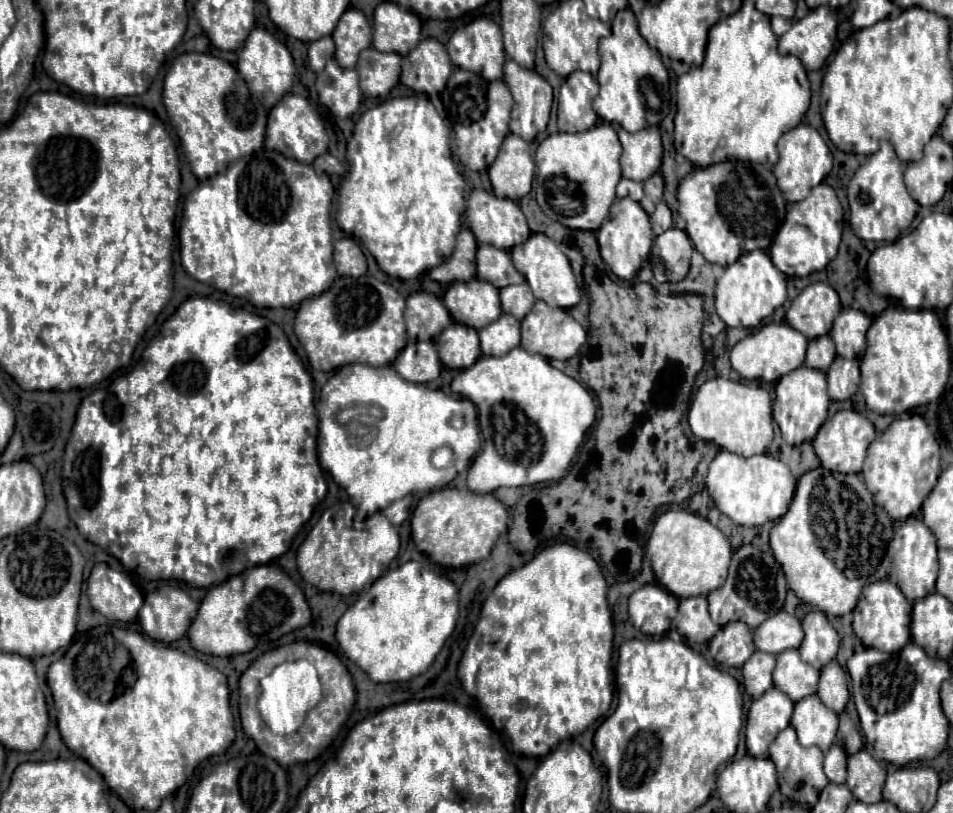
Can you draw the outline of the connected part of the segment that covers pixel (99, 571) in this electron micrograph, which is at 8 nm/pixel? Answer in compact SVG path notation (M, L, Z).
M106 563L94 565L88 577L88 597L92 609L112 621L134 621L144 603L144 596L131 577Z

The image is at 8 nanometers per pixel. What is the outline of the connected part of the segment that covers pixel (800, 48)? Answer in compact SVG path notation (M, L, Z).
M818 7L818 9L812 9L804 19L792 23L790 31L786 31L780 37L778 51L782 55L786 55L786 53L796 55L804 63L804 67L808 71L814 71L814 69L820 69L824 65L826 57L834 49L834 41L836 41L836 19L834 19L834 15L832 15L832 11L828 7Z

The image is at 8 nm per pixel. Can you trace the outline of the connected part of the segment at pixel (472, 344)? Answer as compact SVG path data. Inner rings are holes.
M452 323L446 331L442 331L442 335L434 339L434 345L440 361L450 369L470 367L482 355L476 329L460 323Z

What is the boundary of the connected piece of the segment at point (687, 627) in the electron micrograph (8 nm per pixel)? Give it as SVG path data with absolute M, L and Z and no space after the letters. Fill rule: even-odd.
M706 597L682 599L678 615L674 619L674 625L686 637L688 643L706 643L720 629L708 613Z

